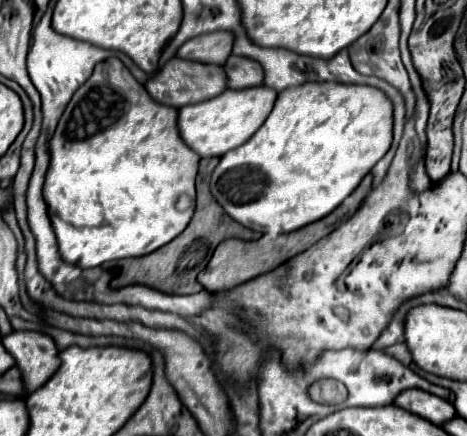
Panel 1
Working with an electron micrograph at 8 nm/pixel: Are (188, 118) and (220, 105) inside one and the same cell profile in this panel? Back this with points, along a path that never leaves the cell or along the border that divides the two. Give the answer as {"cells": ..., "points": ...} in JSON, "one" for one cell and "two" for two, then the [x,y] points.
{"cells":"one","points":[[202,108]]}

